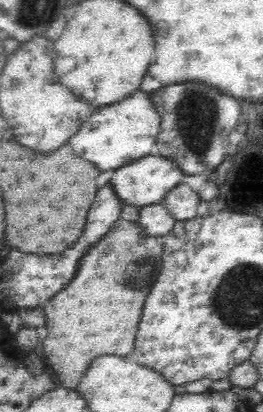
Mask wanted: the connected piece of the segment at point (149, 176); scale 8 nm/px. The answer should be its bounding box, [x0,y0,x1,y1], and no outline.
[108,153,182,208]

